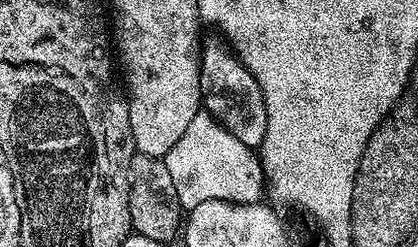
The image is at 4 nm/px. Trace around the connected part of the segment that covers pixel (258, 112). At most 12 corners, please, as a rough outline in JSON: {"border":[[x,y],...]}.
{"border":[[205,45],[203,109],[242,144],[266,132],[264,97],[231,49]]}

